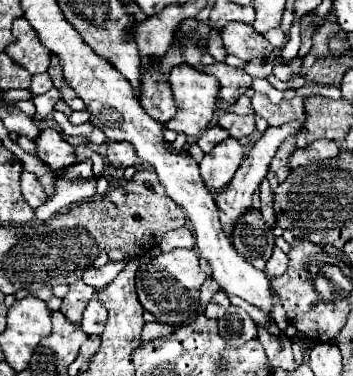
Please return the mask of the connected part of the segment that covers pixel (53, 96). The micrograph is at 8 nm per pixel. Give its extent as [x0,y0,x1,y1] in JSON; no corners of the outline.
[34,89,60,119]

